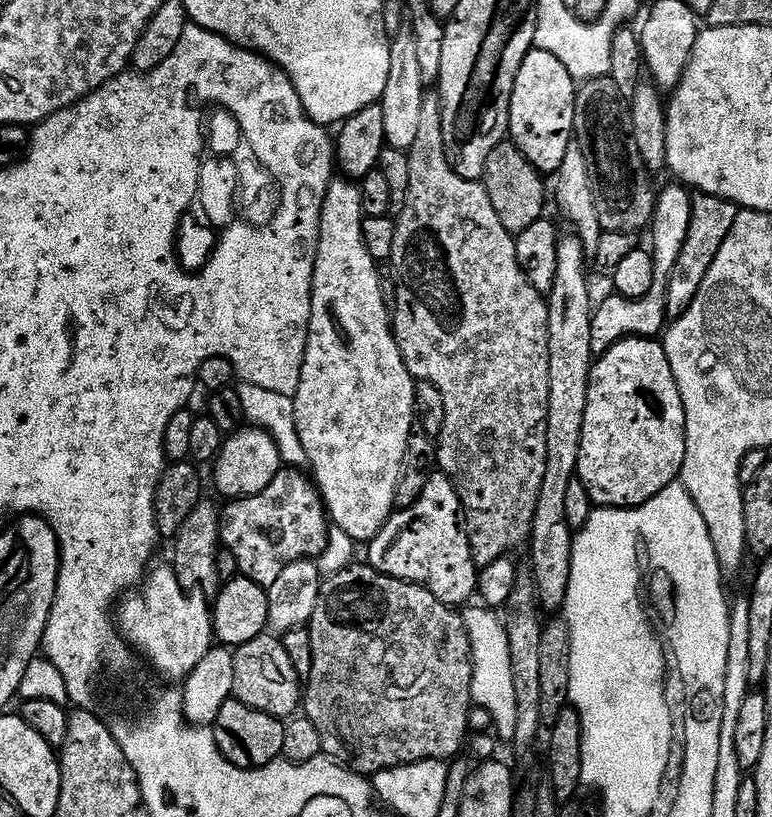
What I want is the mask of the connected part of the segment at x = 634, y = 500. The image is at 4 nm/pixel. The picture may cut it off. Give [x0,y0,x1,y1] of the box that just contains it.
[576,338,686,508]

